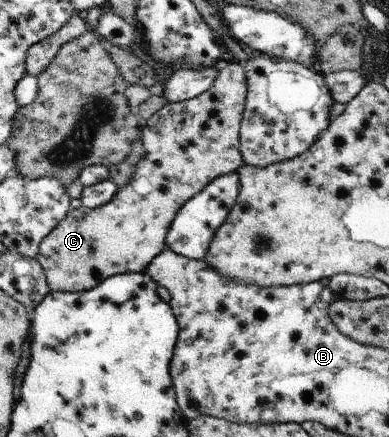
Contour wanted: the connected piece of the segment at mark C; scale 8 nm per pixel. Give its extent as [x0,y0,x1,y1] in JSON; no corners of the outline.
[36,60,248,292]

